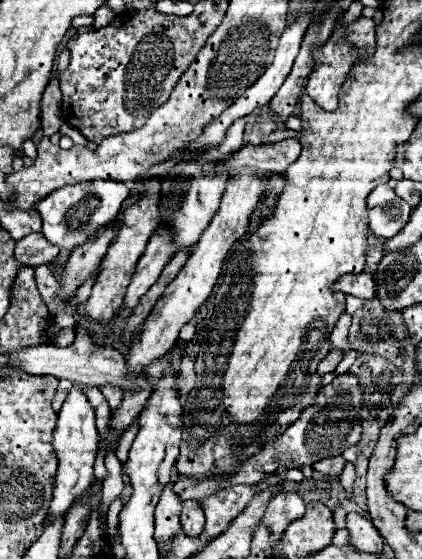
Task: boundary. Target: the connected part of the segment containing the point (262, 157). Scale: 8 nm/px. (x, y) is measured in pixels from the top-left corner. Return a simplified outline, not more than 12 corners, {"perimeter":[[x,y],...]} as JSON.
{"perimeter":[[297,140],[245,144],[227,160],[235,170],[285,172],[301,152]]}

